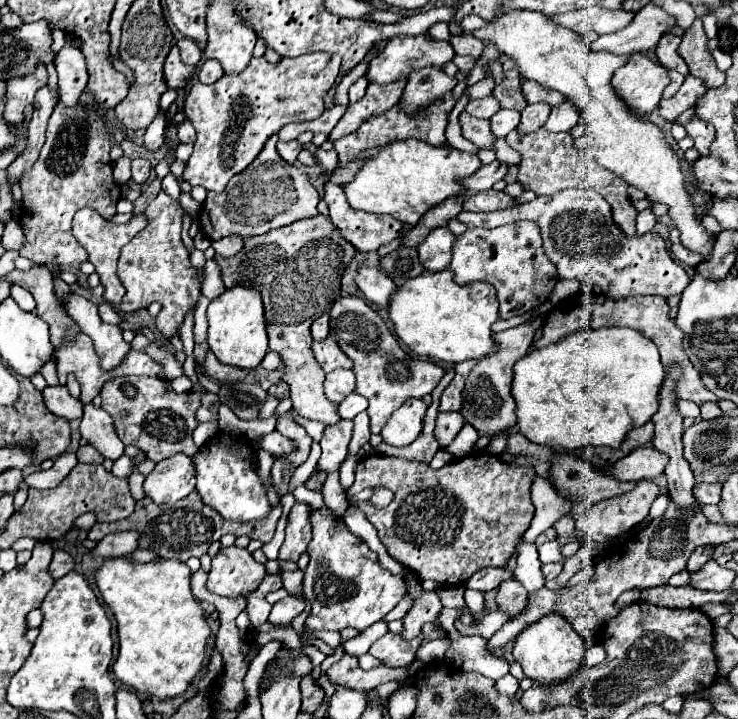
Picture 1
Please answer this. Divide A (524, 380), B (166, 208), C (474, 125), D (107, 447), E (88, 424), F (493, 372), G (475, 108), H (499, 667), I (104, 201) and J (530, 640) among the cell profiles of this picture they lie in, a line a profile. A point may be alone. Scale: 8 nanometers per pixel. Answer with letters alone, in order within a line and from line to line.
A
B
C
D E
F
G
H
I
J

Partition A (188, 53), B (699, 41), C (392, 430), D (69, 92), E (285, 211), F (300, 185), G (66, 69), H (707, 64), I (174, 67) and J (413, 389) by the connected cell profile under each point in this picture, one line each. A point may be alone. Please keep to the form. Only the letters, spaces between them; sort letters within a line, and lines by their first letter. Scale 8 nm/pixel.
A
B H
C
D G
E F
I
J

